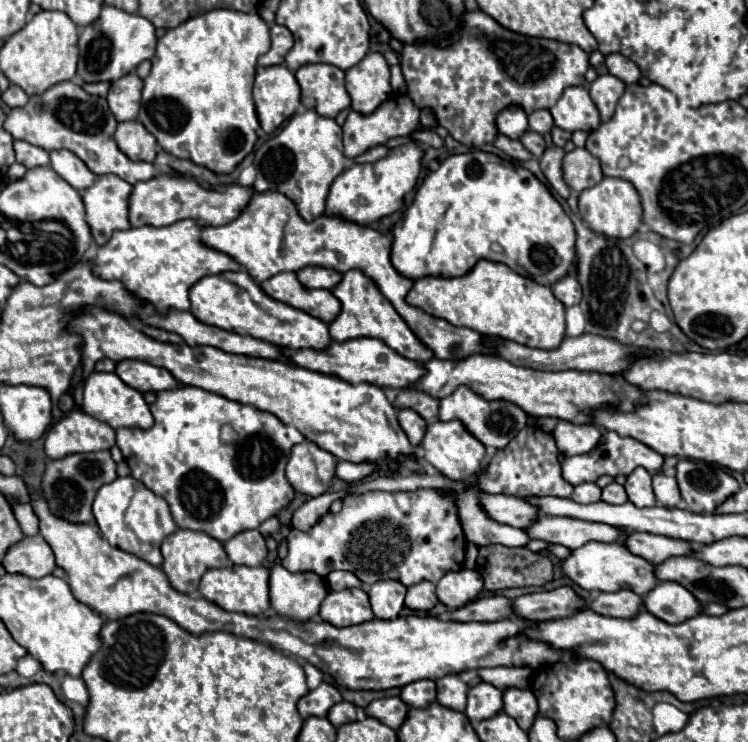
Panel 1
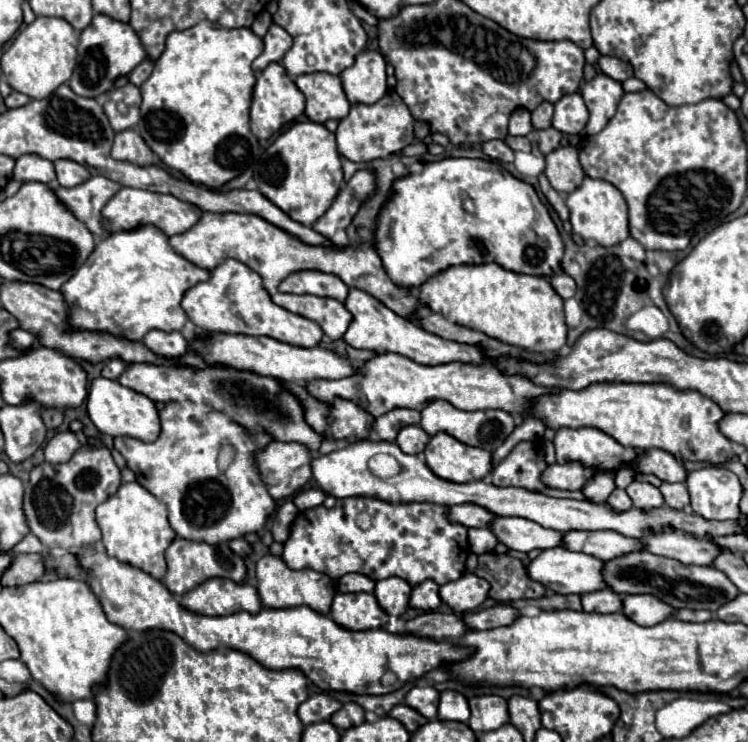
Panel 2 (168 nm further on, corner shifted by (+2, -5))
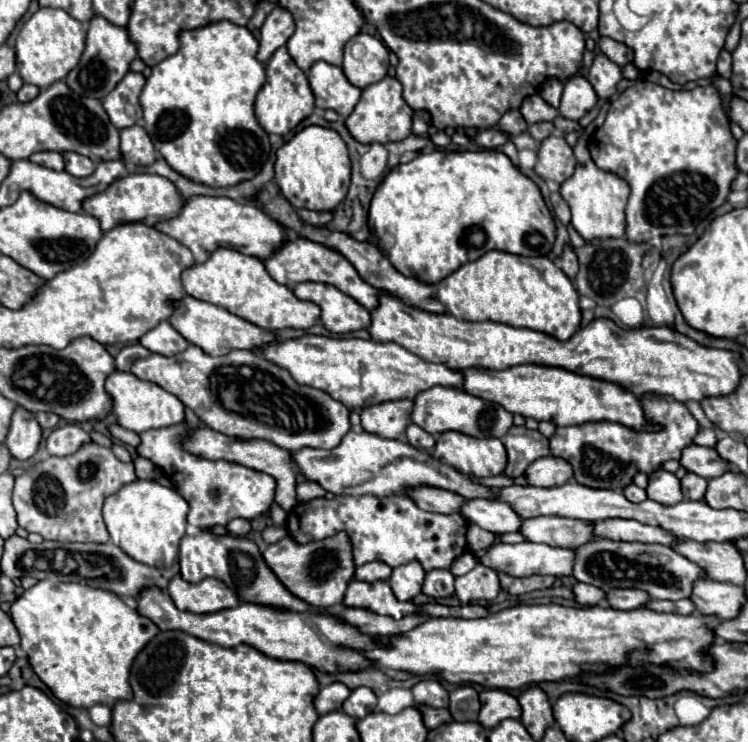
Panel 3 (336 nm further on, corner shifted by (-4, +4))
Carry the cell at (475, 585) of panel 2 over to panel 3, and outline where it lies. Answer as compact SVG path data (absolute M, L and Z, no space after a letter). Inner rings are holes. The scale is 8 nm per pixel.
M483 564L473 568L471 572L455 578L455 594L461 604L479 602L479 600L495 600L499 594L499 574Z

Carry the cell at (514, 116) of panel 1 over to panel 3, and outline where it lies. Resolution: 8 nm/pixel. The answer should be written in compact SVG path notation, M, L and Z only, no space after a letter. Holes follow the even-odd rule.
M533 94L523 100L521 114L527 124L535 124L535 122L543 122L543 120L553 120L559 112L555 108L549 108L549 104L545 104L545 100L539 94Z

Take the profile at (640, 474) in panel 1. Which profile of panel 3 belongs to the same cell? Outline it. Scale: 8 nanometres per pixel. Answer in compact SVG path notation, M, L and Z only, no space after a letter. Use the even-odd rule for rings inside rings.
M657 470L657 472L649 474L647 494L651 500L665 504L665 506L673 506L683 500L679 478L667 470Z

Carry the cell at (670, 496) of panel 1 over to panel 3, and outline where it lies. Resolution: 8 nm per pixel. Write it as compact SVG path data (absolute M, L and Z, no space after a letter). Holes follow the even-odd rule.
M689 472L685 478L681 478L681 486L687 500L703 500L707 492L707 478Z

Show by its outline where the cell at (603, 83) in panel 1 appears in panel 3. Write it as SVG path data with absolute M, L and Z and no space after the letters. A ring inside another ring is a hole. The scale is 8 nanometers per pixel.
M597 54L591 68L589 68L589 76L587 80L591 82L591 86L595 88L595 92L599 94L599 98L609 98L615 94L615 86L621 80L621 68L617 64L613 64L605 54Z

